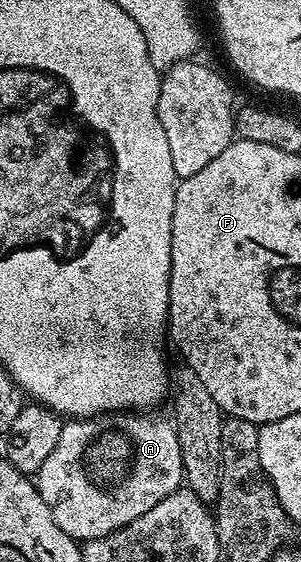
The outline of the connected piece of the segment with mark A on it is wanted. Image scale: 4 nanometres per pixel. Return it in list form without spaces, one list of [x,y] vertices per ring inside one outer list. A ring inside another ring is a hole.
[[[106,412],[92,418],[69,420],[59,432],[55,452],[47,456],[43,468],[35,475],[35,485],[43,496],[43,504],[51,508],[51,516],[67,536],[87,543],[131,524],[143,512],[151,512],[159,500],[171,496],[183,486],[183,460],[179,452],[177,431],[172,421],[152,418],[149,412]]]

